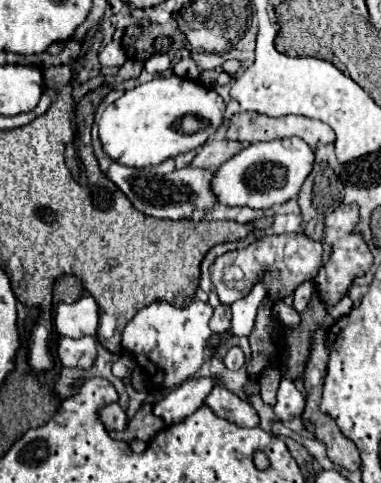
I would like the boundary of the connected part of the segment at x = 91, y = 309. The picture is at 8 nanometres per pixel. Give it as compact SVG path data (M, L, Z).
M84 295L74 303L58 303L54 311L54 327L64 337L94 337L98 329L98 305L92 295Z

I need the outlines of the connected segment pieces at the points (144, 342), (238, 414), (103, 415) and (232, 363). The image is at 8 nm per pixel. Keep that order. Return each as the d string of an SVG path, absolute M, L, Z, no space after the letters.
M194 299L188 307L172 307L166 301L156 301L136 313L136 317L126 325L122 333L122 347L134 355L136 363L146 371L150 381L158 391L170 391L192 379L196 371L210 361L218 347L210 345L214 337L210 329L212 307Z
M216 385L208 393L208 397L204 399L204 405L208 405L212 411L216 411L216 415L220 415L222 419L236 423L238 427L256 427L260 421L256 409L252 405L238 399L234 393L230 393L228 389L224 389L220 385Z
M110 403L100 411L100 419L108 431L124 431L128 425L128 415L118 403Z
M240 347L228 349L228 353L226 353L226 357L224 357L224 365L226 365L228 369L240 369L240 367L244 365L244 353L242 353L242 349L240 349Z

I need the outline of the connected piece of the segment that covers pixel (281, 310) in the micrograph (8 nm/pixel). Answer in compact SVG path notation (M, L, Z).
M276 301L276 303L274 303L274 313L276 313L278 321L280 321L284 327L296 327L298 321L300 321L298 313L296 313L292 307L288 307L284 301Z

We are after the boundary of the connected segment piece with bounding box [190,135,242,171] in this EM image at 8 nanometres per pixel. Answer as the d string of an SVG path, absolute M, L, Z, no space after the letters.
M220 135L208 139L202 149L198 151L198 155L192 159L190 167L200 167L200 169L218 169L224 161L228 161L232 155L236 155L242 149L242 143L232 143L222 139Z

